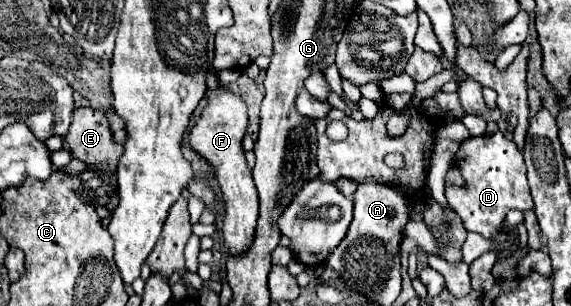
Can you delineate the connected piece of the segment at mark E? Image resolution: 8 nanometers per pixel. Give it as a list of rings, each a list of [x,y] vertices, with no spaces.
[[[86,106],[76,108],[64,140],[72,156],[82,160],[88,170],[110,174],[116,180],[116,166],[122,156],[122,146],[114,144],[112,128],[104,112]]]

